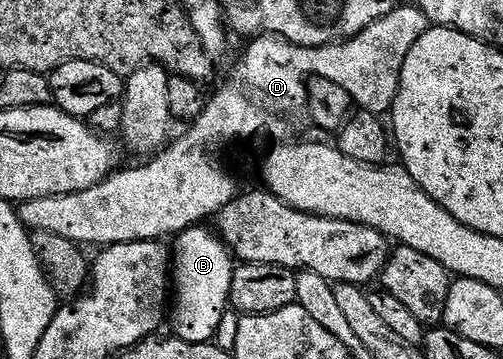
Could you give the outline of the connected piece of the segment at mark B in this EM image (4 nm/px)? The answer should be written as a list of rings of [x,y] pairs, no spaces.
[[[187,227],[180,232],[174,246],[174,314],[170,327],[172,323],[171,330],[182,341],[195,343],[210,343],[217,338],[232,297],[234,256],[215,230],[206,228]]]

